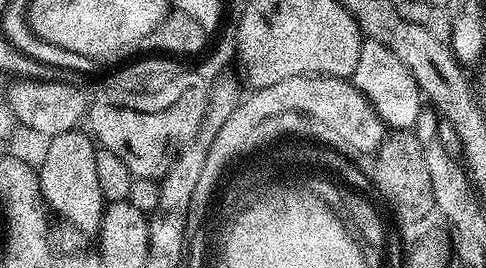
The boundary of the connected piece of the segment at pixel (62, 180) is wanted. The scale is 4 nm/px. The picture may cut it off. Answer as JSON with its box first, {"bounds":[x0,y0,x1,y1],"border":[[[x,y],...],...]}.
{"bounds":[37,131,105,229],"border":[[[76,131],[50,138],[46,142],[47,150],[43,153],[43,162],[38,162],[37,172],[39,191],[48,210],[64,222],[82,226],[82,229],[92,229],[92,226],[100,226],[103,222],[105,202],[101,187],[97,187],[97,145],[84,133]]]}

